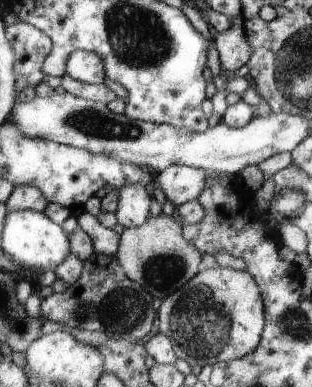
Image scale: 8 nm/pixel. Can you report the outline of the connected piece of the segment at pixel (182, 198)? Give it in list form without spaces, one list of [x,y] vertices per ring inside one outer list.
[[[170,165],[157,174],[156,183],[164,191],[167,200],[179,207],[198,199],[206,186],[207,171],[188,165]]]

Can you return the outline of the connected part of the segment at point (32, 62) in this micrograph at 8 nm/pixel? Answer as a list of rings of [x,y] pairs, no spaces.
[[[24,21],[3,26],[6,40],[15,52],[13,64],[15,82],[19,78],[25,78],[28,86],[35,87],[42,82],[45,76],[41,66],[52,50],[51,38]]]

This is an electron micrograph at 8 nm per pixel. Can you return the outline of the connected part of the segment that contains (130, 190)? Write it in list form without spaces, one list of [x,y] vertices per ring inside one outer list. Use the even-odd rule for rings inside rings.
[[[123,185],[115,212],[117,222],[125,229],[133,229],[150,218],[150,202],[153,195],[148,186]]]

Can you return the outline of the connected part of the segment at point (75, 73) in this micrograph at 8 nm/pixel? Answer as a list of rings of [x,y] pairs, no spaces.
[[[78,49],[69,56],[64,75],[83,83],[104,83],[102,58],[96,53]]]

